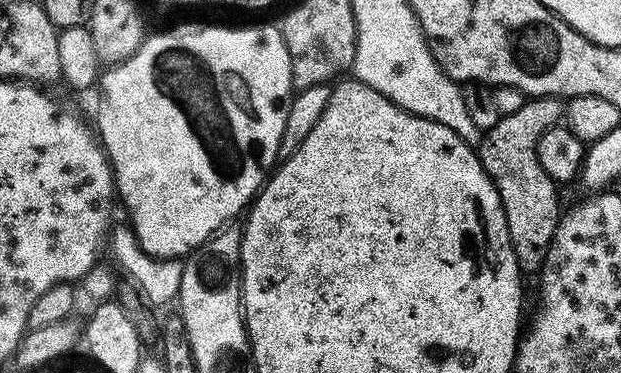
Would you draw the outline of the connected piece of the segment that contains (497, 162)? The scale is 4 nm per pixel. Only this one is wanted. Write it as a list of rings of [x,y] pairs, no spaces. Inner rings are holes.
[[[529,97],[525,102],[528,102],[525,106],[520,106],[517,110],[510,111],[509,114],[507,111],[500,117],[498,124],[494,124],[494,128],[483,131],[478,142],[478,153],[484,171],[488,173],[490,180],[496,185],[496,191],[506,216],[514,256],[518,260],[521,271],[532,270],[532,272],[536,272],[544,265],[552,238],[556,234],[558,221],[558,213],[556,214],[556,190],[558,190],[558,186],[540,166],[540,162],[536,158],[536,141],[547,132],[548,127],[561,125],[566,114],[566,106],[561,99],[549,97]]]

